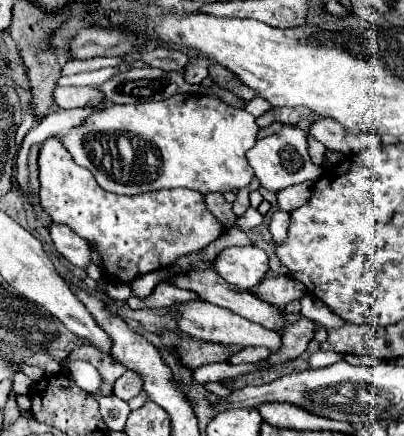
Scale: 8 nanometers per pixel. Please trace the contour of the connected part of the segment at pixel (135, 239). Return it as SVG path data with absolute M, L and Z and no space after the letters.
M51 136L41 144L39 150L39 198L41 208L51 216L53 222L69 226L75 234L79 234L83 240L93 242L97 246L97 252L101 254L101 270L105 280L111 284L129 284L135 280L135 276L149 274L151 270L161 270L171 266L177 258L199 254L205 250L211 242L215 242L223 232L223 224L219 218L215 218L207 208L201 192L195 190L155 190L155 192L143 192L135 196L117 196L107 190L103 190L93 174L81 166L75 164L69 150L63 146L59 136Z

